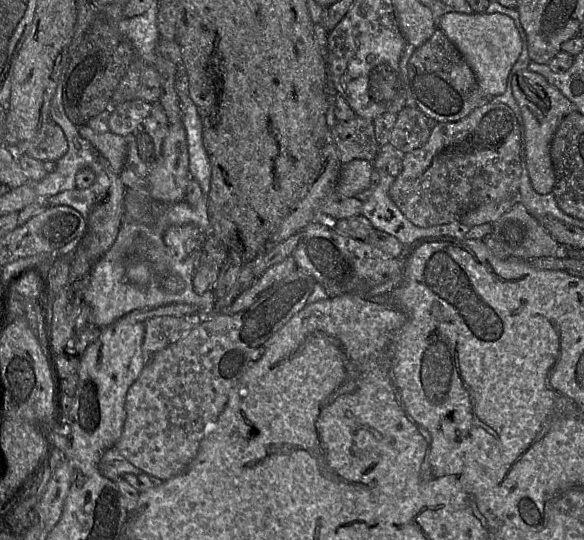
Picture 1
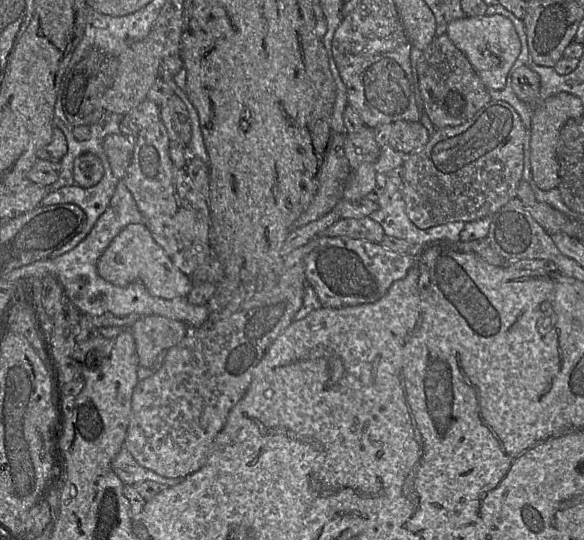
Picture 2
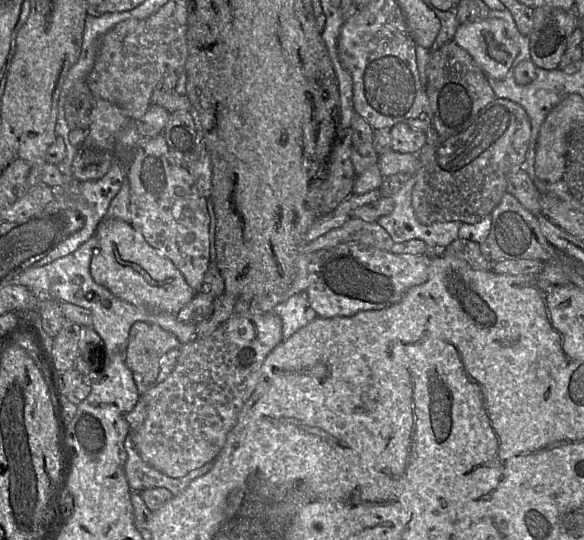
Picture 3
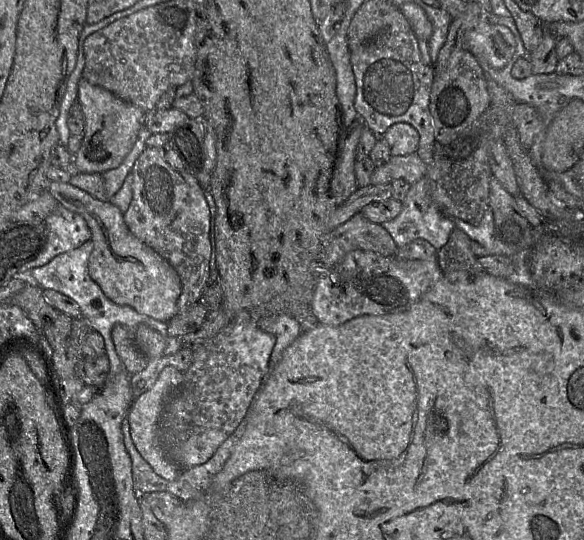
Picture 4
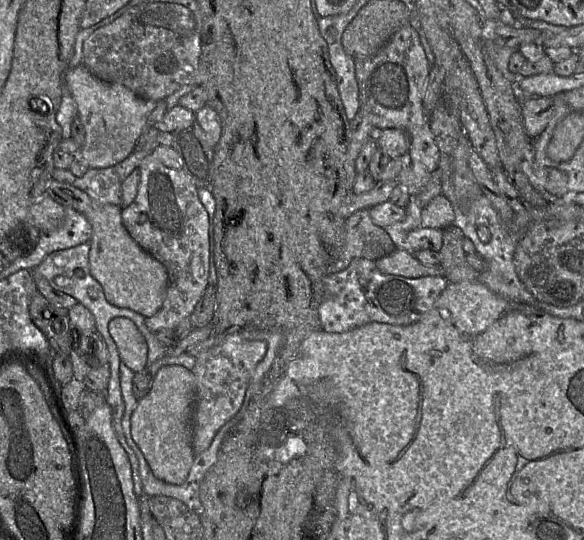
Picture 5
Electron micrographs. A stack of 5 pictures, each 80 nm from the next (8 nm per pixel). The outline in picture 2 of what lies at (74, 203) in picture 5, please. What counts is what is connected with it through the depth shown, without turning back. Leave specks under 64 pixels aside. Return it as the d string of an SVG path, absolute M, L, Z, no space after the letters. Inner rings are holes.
M129 224L113 238L97 261L97 272L120 287L140 282L152 296L167 300L187 297L193 288L192 280L173 264L144 224Z

